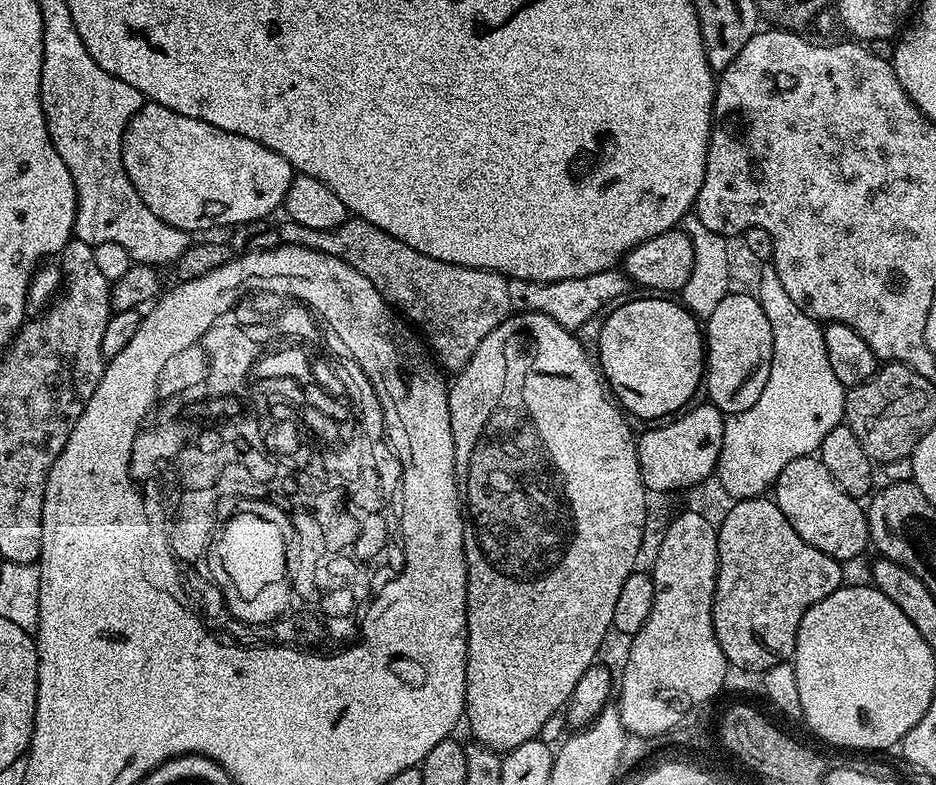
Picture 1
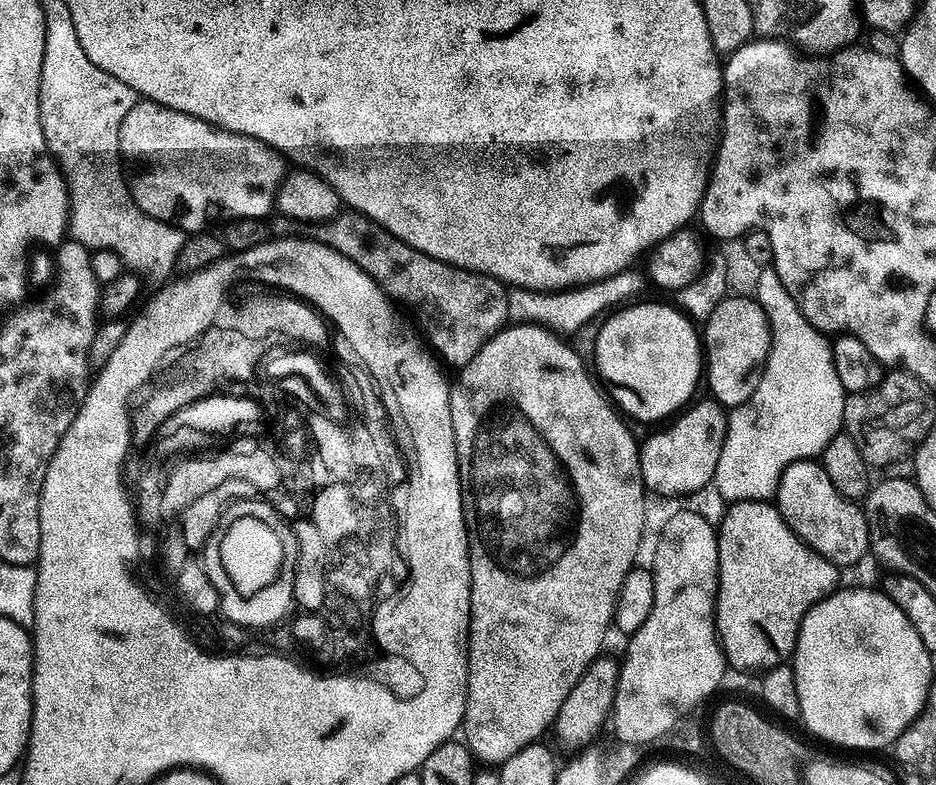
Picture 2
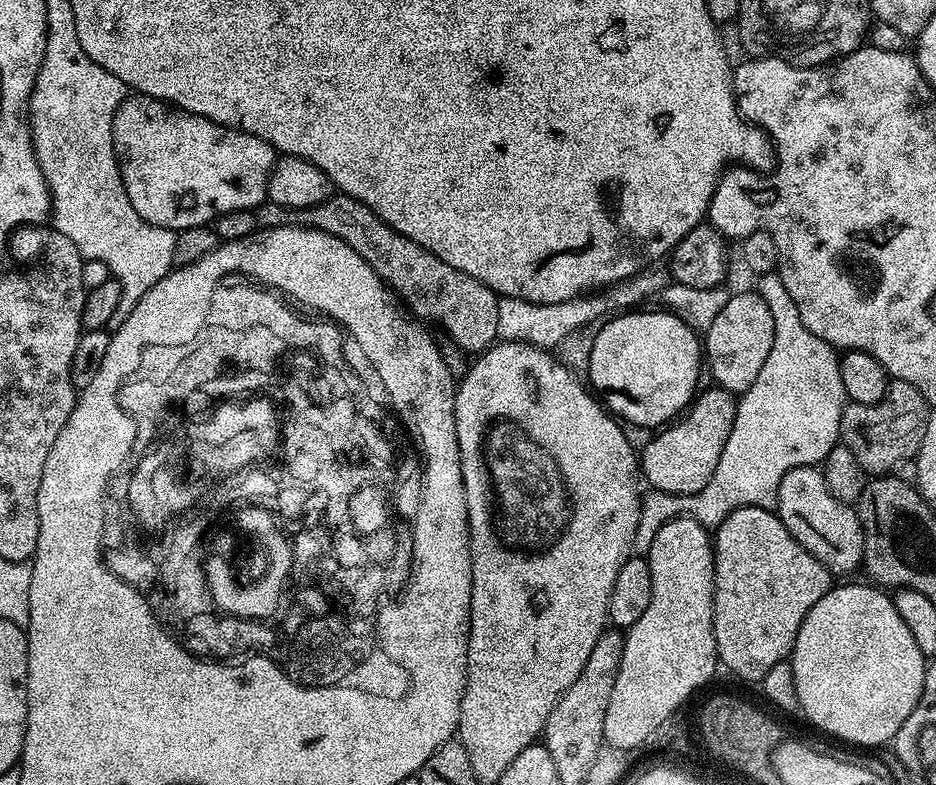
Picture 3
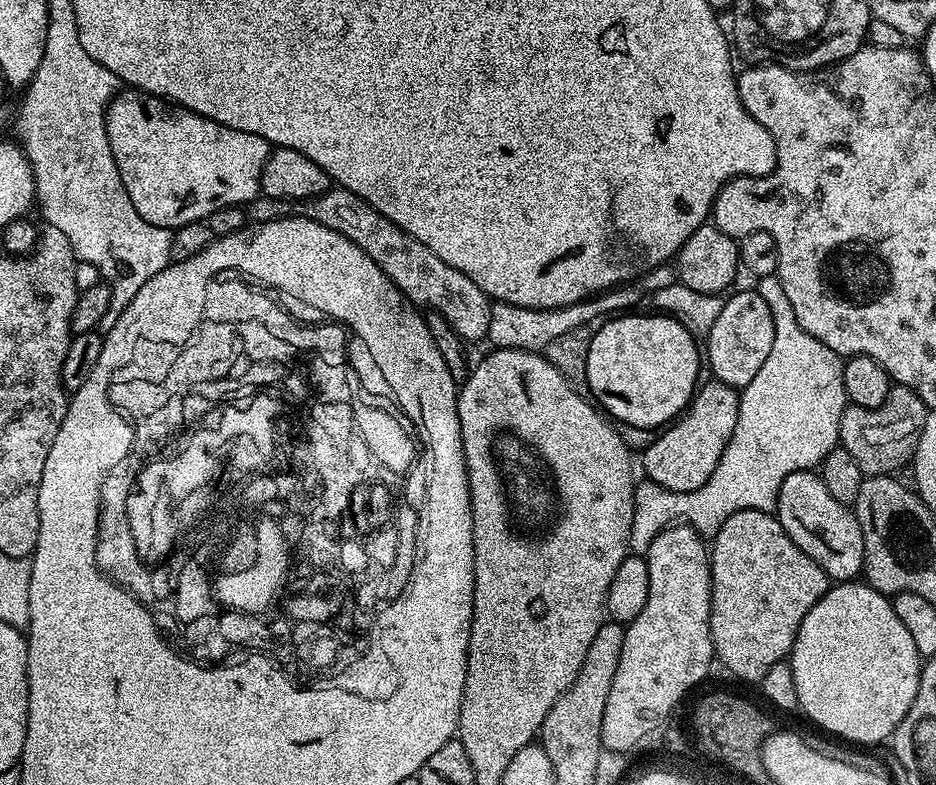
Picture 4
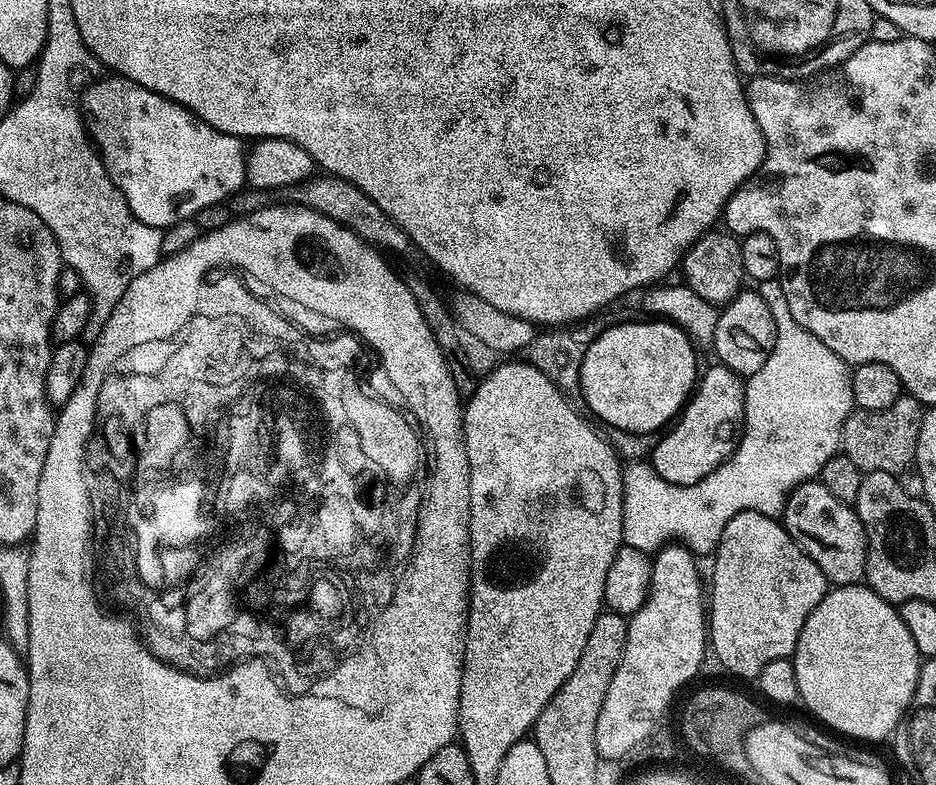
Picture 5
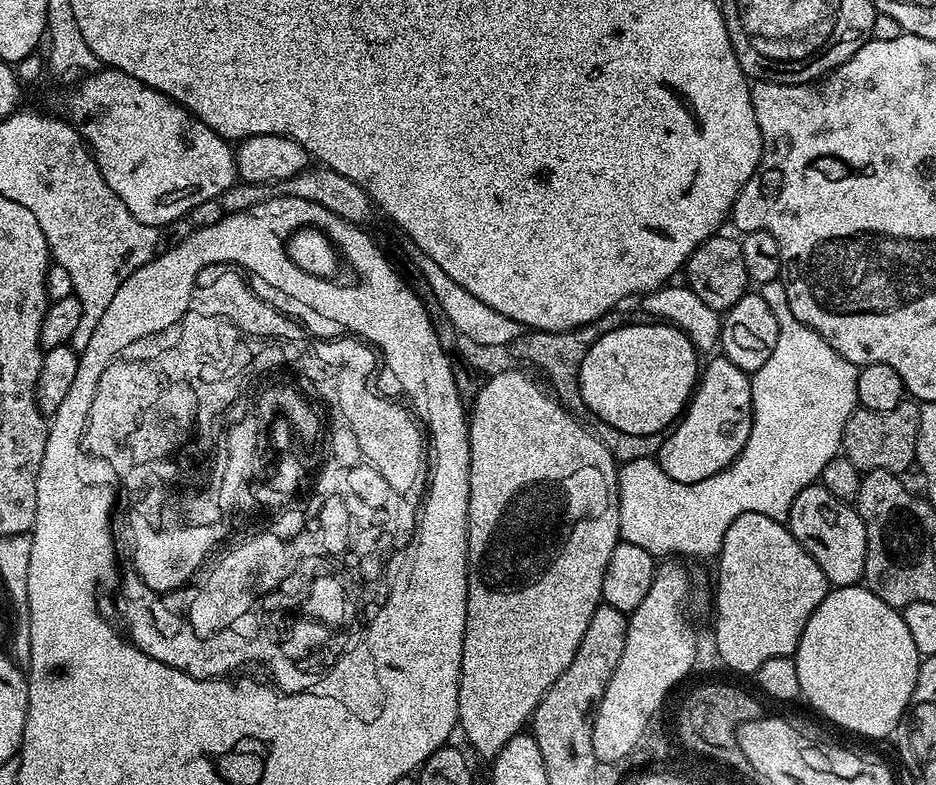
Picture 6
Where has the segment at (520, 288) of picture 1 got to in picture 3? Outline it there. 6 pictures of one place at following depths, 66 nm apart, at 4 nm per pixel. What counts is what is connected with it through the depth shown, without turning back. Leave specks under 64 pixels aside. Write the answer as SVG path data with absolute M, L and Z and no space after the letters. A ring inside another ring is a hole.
M660 267L644 269L620 279L599 292L591 292L566 302L532 303L525 299L501 297L498 310L498 338L503 341L522 341L549 350L559 347L567 334L588 322L607 317L609 314L639 307L644 300L661 295L672 283L671 273ZM613 311L613 312L612 312ZM612 312L612 313L608 313ZM608 313L608 314L607 314Z

